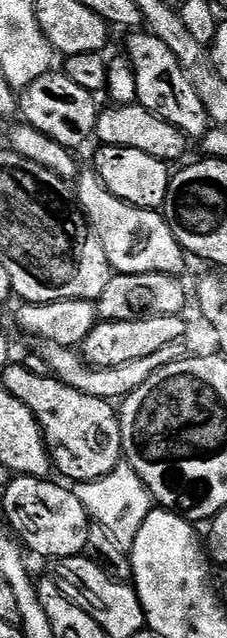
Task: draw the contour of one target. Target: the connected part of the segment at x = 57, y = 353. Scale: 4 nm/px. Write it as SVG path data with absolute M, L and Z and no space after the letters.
M185 339L171 341L171 345L163 345L163 349L159 349L159 353L151 353L151 357L139 357L135 361L127 361L127 365L115 365L114 367L93 367L86 361L80 350L60 347L54 343L45 343L40 348L39 354L43 357L43 361L47 361L50 372L67 385L71 385L91 397L123 401L128 395L135 393L135 389L139 389L139 385L143 385L143 381L148 381L154 373L159 373L159 369L186 358L190 354L187 344Z

